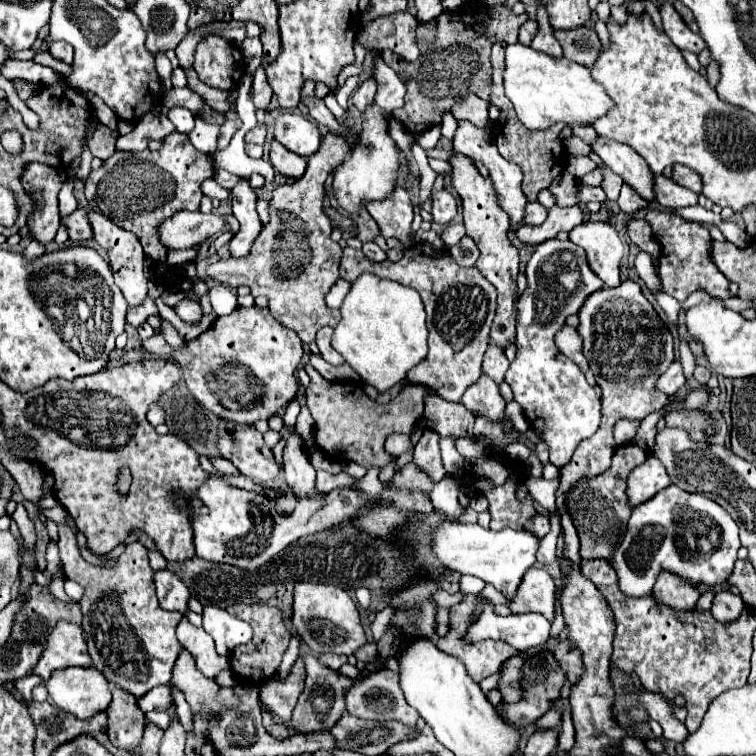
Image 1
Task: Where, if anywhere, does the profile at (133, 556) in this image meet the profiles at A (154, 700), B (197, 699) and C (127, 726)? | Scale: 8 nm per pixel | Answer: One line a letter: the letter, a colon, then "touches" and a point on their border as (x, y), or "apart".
A: touches (152, 688)
B: touches (174, 665)
C: touches (124, 691)

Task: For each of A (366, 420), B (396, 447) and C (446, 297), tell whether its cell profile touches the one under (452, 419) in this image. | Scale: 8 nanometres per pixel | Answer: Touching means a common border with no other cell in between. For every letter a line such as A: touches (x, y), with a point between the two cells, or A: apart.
A: touches (424, 405)
B: apart
C: touches (445, 399)

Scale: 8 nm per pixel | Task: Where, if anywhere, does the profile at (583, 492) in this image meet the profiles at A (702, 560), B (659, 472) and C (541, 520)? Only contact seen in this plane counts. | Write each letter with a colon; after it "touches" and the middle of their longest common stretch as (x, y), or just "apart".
A: touches (623, 536)
B: touches (629, 476)
C: apart

